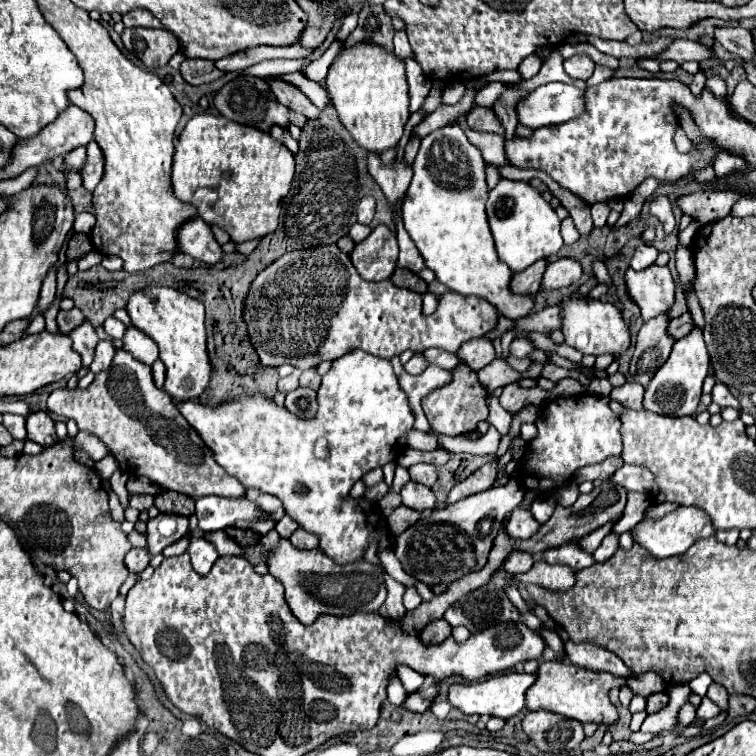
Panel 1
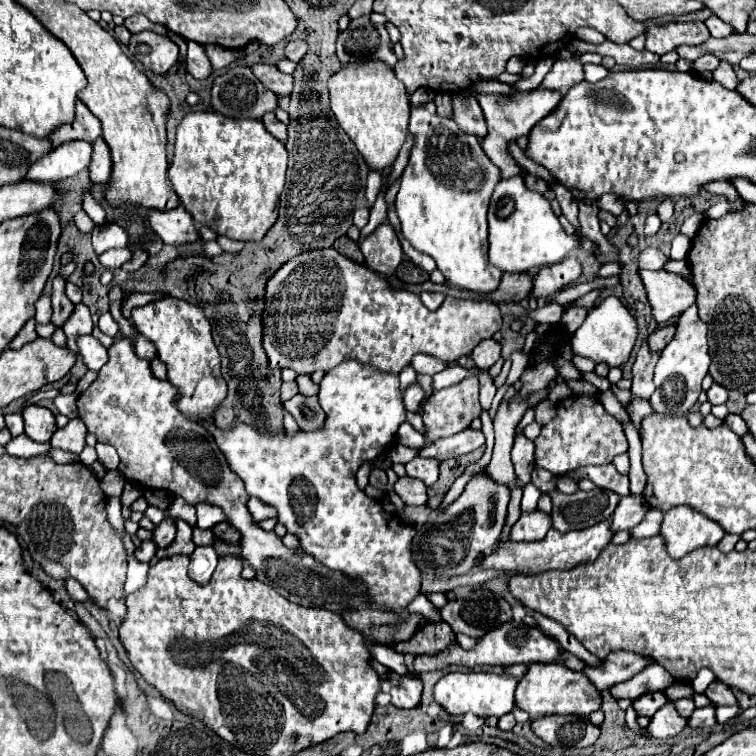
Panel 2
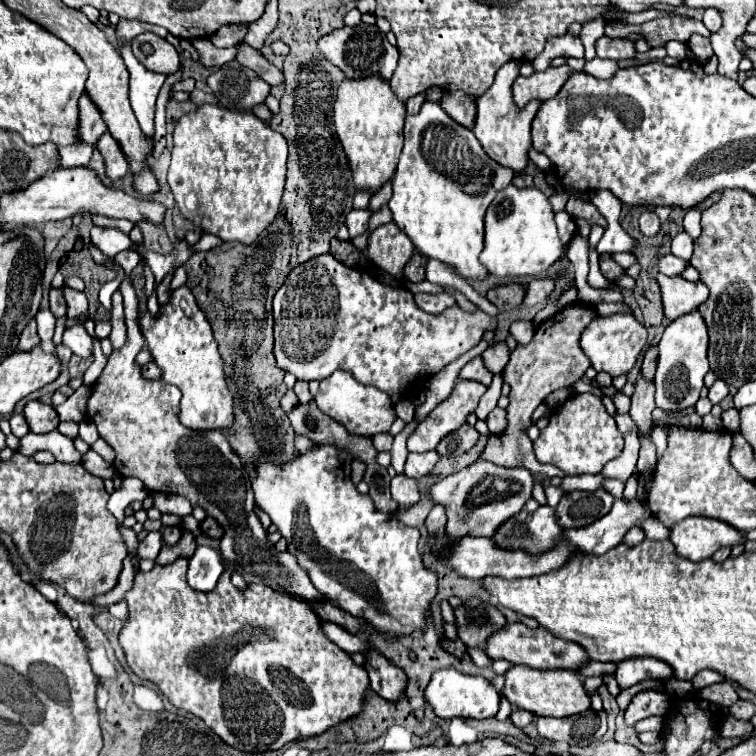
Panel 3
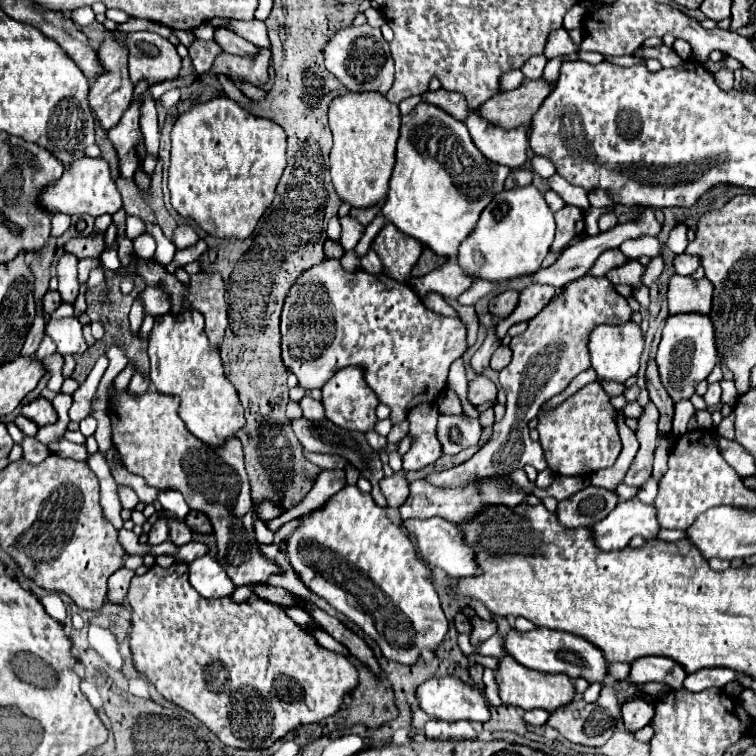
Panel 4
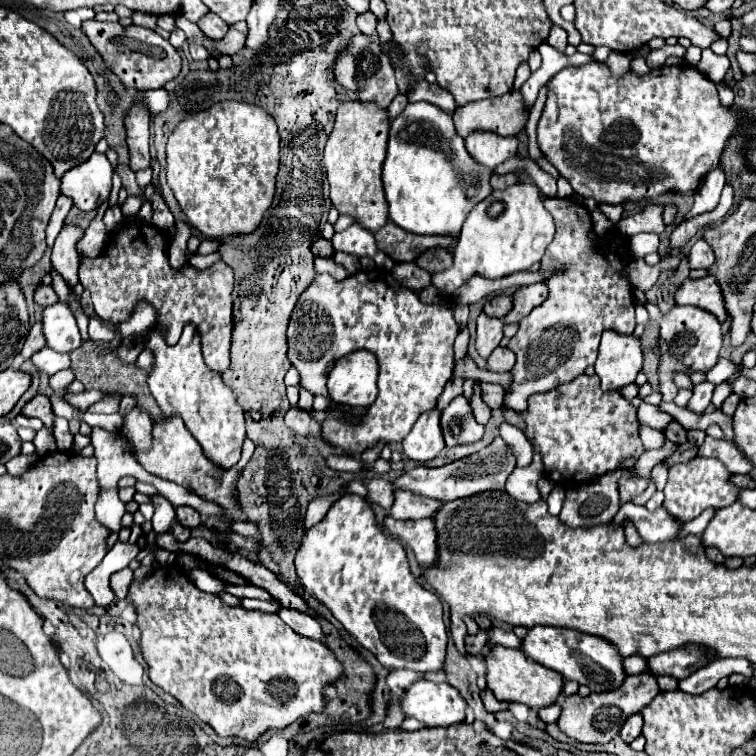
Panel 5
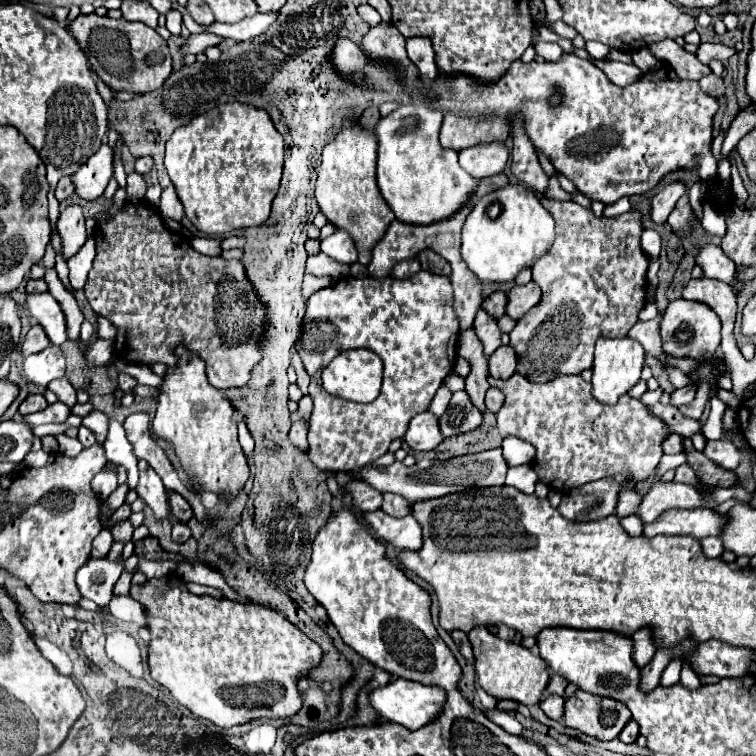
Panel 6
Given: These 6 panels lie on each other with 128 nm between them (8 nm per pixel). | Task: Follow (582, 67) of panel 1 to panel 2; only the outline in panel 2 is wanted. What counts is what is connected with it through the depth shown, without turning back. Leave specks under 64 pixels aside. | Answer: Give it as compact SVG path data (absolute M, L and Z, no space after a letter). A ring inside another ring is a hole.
M578 58L556 60L552 70L546 74L544 82L540 84L540 88L548 88L548 90L566 94L574 84L578 84L582 80L584 80L584 68Z

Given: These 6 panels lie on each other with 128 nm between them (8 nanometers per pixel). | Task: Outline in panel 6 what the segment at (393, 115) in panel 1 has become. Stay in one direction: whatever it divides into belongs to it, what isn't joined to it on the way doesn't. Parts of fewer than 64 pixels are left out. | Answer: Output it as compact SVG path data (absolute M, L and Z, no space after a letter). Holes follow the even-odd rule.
M344 120L340 134L336 134L336 138L322 150L316 200L320 210L328 216L328 222L346 230L354 238L360 252L358 262L368 266L372 260L372 248L394 220L392 210L376 188L376 134L370 134L354 120Z

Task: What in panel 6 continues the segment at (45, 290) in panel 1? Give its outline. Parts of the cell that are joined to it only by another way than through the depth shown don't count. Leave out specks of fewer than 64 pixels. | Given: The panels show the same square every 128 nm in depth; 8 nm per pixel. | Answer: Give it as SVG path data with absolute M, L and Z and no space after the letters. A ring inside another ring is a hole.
M48 346L46 350L24 358L26 378L38 386L48 386L50 380L64 376L64 372L66 372L66 360L58 346Z

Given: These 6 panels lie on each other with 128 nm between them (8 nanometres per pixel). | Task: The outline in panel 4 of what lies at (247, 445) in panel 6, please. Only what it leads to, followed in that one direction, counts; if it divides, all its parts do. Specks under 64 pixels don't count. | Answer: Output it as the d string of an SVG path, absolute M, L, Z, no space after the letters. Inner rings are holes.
M114 386L108 388L108 408L106 414L112 420L112 444L116 452L120 452L120 460L126 470L132 474L138 474L146 480L148 486L154 486L158 490L178 490L184 494L188 506L192 510L198 510L206 514L214 526L214 536L218 542L218 562L224 566L226 574L236 586L256 586L256 584L268 584L272 576L278 576L286 572L278 562L268 560L260 552L260 544L254 536L254 504L250 498L250 480L244 470L244 454L242 444L238 438L230 438L220 448L212 448L192 436L184 422L180 420L178 409L180 398L160 394L156 390L146 390L144 394L130 394L116 392Z

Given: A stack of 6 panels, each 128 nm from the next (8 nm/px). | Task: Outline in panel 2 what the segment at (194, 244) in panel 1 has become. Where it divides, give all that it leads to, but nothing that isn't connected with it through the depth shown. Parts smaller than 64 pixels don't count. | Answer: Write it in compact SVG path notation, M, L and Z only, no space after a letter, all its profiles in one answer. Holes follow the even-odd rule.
M178 206L168 212L150 212L150 224L154 232L162 238L164 244L192 244L200 240L200 232L192 220L192 216L186 212L184 206Z

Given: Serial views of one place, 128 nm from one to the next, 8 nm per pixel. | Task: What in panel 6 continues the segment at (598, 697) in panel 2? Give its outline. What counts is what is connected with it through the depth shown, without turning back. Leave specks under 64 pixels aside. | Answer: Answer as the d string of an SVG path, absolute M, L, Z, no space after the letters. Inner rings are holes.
M474 626L468 638L474 648L474 666L478 682L490 696L498 700L514 700L524 706L538 704L542 700L542 692L546 690L550 680L550 668L538 654L532 654L528 648L522 648L516 642L508 642L494 636L492 632L488 632L486 626Z

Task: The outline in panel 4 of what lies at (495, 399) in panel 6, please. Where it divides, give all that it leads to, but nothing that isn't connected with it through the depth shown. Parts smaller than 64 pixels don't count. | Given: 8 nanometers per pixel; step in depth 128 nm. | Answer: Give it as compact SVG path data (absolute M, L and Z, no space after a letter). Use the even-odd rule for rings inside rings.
M476 376L474 380L468 382L468 402L472 406L480 406L488 400L496 398L496 386L492 380L488 380L486 376Z

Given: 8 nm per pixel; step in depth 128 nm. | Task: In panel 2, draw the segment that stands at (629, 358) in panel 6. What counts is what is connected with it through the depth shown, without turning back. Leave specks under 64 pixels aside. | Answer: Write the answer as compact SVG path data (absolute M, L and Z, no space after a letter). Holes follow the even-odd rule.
M606 296L600 304L596 304L588 312L582 326L572 334L570 344L572 344L574 354L592 358L594 362L608 362L608 366L614 368L628 362L630 352L636 342L636 334L638 334L638 328L636 328L634 316L626 310L626 306L616 296Z

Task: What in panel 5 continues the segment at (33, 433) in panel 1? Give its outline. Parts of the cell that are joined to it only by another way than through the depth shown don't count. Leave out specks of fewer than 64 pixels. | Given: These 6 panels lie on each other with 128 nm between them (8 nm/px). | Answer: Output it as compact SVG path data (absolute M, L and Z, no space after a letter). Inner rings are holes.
M34 396L24 408L22 408L22 414L28 416L28 418L38 418L42 420L44 426L51 427L52 420L54 420L54 412L52 412L52 404L50 404L50 398L48 396Z

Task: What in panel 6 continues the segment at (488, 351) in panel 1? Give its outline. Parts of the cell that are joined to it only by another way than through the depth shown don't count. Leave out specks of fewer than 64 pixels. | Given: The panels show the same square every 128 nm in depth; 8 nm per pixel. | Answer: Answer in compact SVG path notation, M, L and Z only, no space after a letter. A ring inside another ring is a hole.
M500 346L490 358L488 358L488 372L494 378L508 380L516 372L516 354L510 346Z

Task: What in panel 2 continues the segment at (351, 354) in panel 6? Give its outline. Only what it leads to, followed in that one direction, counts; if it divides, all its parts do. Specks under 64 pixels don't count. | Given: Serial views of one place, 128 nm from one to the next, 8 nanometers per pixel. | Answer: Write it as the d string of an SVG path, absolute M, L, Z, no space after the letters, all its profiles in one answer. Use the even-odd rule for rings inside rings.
M346 360L326 372L320 382L318 398L322 410L326 412L326 422L322 428L312 432L298 430L295 434L268 434L248 424L236 424L230 430L222 430L210 420L204 420L204 426L212 430L218 448L224 452L232 472L242 478L246 492L278 510L278 522L300 538L300 548L304 552L332 570L340 570L350 578L362 580L368 586L372 604L396 612L398 608L406 608L408 602L420 594L422 574L414 566L410 552L410 542L416 536L416 528L400 524L396 514L392 516L384 512L382 504L368 498L356 486L356 472L362 464L380 458L396 444L396 430L402 422L406 422L400 378L386 372L376 372L372 366L360 364L358 360Z

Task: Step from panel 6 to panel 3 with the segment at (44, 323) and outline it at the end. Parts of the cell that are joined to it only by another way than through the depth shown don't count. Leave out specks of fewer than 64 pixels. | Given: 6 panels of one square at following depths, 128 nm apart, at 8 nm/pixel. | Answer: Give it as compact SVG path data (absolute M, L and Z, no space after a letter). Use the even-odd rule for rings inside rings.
M76 324L64 332L64 346L68 346L76 356L90 358L92 356L92 338L82 324Z

